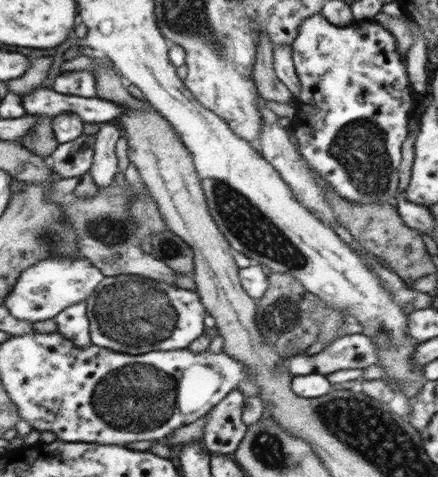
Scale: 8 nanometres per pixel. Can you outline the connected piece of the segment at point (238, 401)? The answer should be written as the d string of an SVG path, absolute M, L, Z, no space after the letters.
M239 389L224 396L206 417L201 439L204 449L211 455L232 455L247 431L242 421L245 396Z

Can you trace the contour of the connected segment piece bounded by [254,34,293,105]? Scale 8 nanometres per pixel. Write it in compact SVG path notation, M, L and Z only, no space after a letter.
M266 34L259 35L258 59L254 72L255 83L264 100L274 100L280 104L293 105L293 97L288 87L277 77L273 67L273 44Z

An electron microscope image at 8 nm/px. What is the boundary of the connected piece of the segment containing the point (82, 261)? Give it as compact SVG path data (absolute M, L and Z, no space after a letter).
M48 256L22 272L3 306L19 320L34 323L54 319L66 308L87 300L104 277L87 258Z

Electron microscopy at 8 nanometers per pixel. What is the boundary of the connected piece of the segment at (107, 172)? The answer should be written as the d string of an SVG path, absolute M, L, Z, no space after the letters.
M100 123L98 132L94 135L94 156L89 176L96 187L107 188L113 186L116 173L118 173L118 159L115 145L123 135L115 124Z

